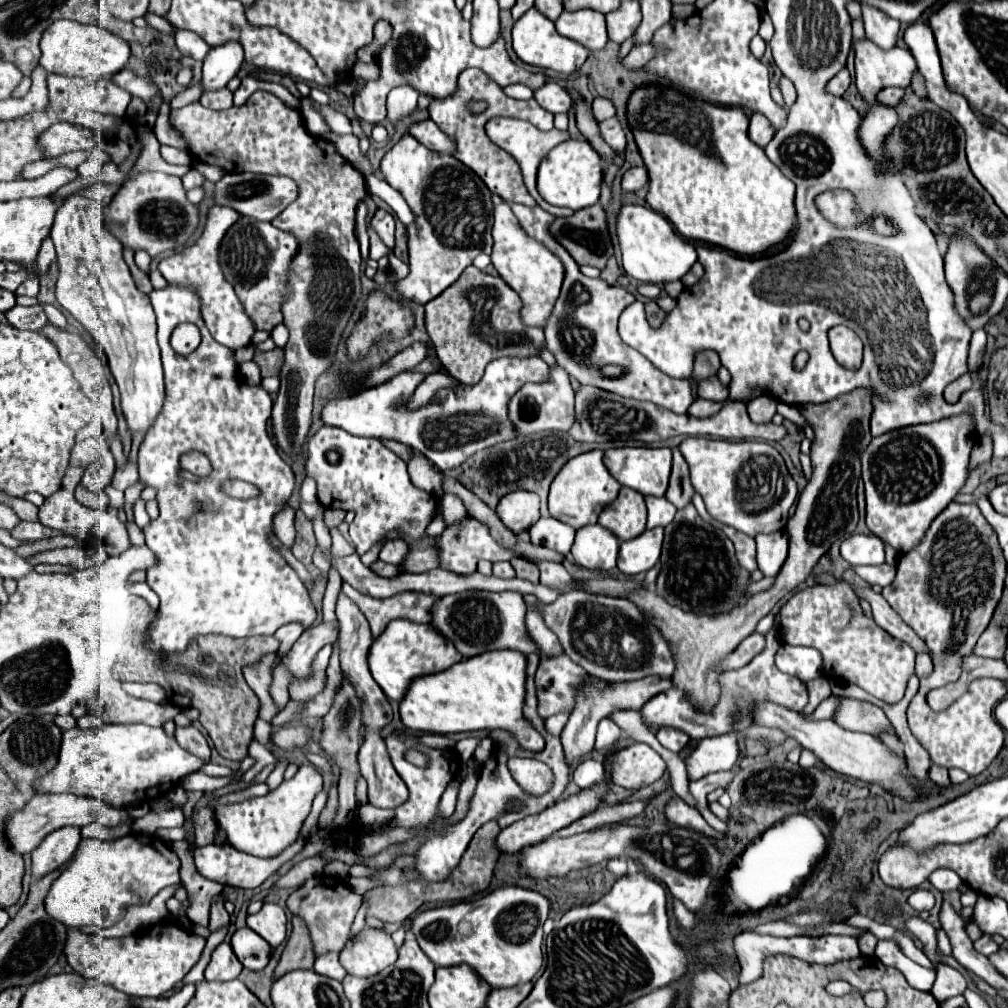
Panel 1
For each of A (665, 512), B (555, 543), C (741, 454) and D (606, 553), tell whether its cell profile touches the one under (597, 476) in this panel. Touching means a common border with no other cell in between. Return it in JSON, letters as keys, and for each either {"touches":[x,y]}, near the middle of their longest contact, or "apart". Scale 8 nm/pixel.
{"A":"apart","B":{"touches":[564,522]},"C":"apart","D":{"touches":[586,525]}}

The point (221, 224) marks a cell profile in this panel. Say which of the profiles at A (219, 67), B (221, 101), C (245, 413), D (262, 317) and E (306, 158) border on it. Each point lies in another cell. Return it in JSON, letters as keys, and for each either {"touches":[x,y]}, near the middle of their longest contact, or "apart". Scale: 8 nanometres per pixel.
{"A":"apart","B":"apart","C":{"touches":[201,314]},"D":{"touches":[229,280]},"E":"apart"}

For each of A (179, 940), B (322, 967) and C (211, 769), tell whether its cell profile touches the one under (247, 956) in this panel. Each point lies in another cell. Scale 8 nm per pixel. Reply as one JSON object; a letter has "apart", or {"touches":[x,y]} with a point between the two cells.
{"A":"apart","B":"apart","C":"apart"}

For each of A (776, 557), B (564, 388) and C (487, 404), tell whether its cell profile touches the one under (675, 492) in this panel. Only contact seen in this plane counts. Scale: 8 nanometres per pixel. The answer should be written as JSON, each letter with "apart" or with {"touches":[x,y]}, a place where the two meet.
{"A":"apart","B":"apart","C":"apart"}

